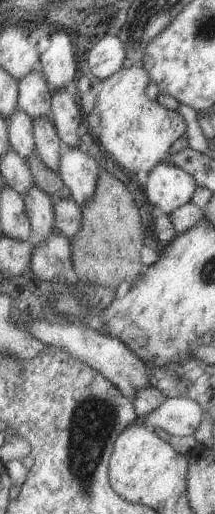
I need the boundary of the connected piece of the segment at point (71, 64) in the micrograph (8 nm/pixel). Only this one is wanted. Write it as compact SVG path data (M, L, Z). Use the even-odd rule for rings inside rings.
M56 29L52 33L45 34L48 38L48 46L40 53L40 73L50 87L50 91L64 89L69 82L75 81L78 77L78 65L76 61L76 51L70 37L64 32L64 29Z

